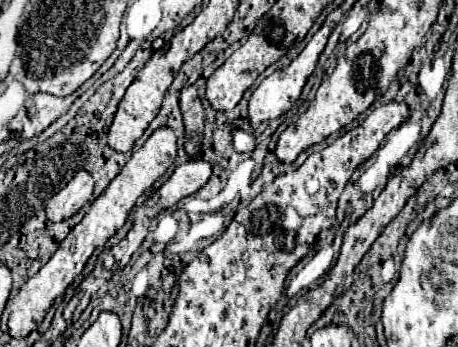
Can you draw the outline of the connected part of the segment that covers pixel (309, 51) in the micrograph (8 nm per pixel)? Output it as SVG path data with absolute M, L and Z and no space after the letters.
M323 23L323 37L321 39L311 39L307 43L307 47L301 51L301 55L297 59L293 59L285 69L279 69L275 73L271 73L269 77L265 77L259 87L253 91L251 99L249 99L249 121L251 125L259 125L263 121L269 121L269 119L277 119L279 115L283 115L285 111L289 111L295 101L299 99L301 91L303 91L303 85L307 83L307 77L313 73L315 65L317 65L317 59L321 55L321 51L325 49L325 43L327 43L327 37L331 33L331 23Z

